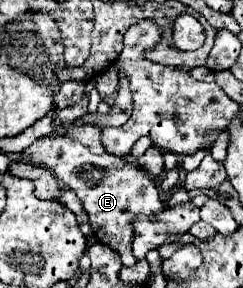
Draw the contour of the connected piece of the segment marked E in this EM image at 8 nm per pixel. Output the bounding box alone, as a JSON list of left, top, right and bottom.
[23,127,163,267]

